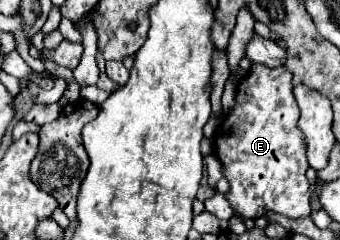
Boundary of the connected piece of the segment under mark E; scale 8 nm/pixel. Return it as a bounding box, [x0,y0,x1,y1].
[215,66,311,218]

